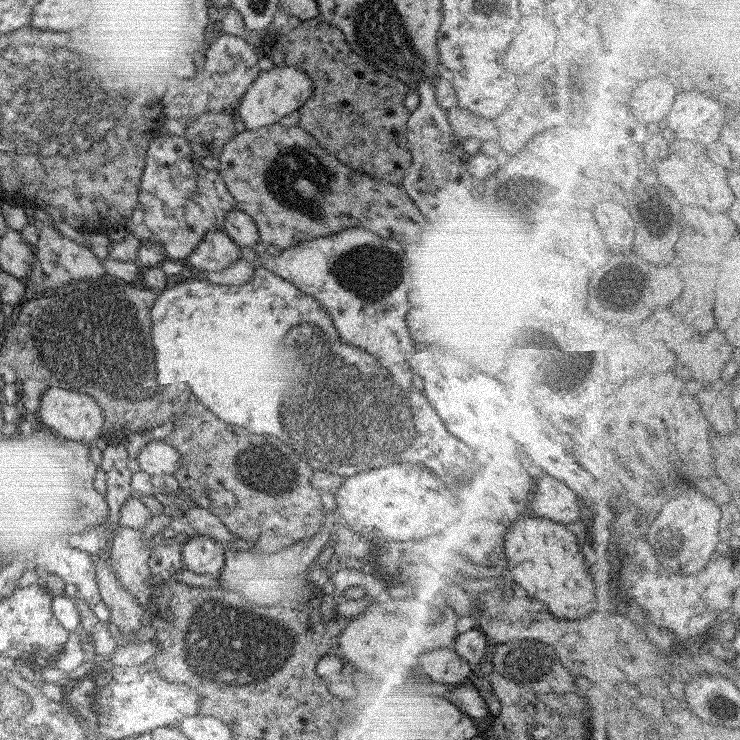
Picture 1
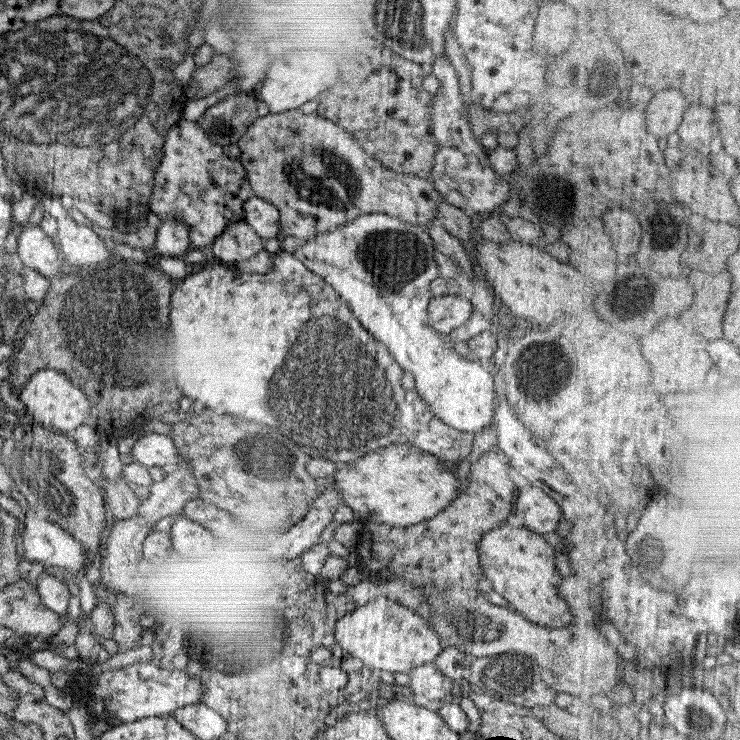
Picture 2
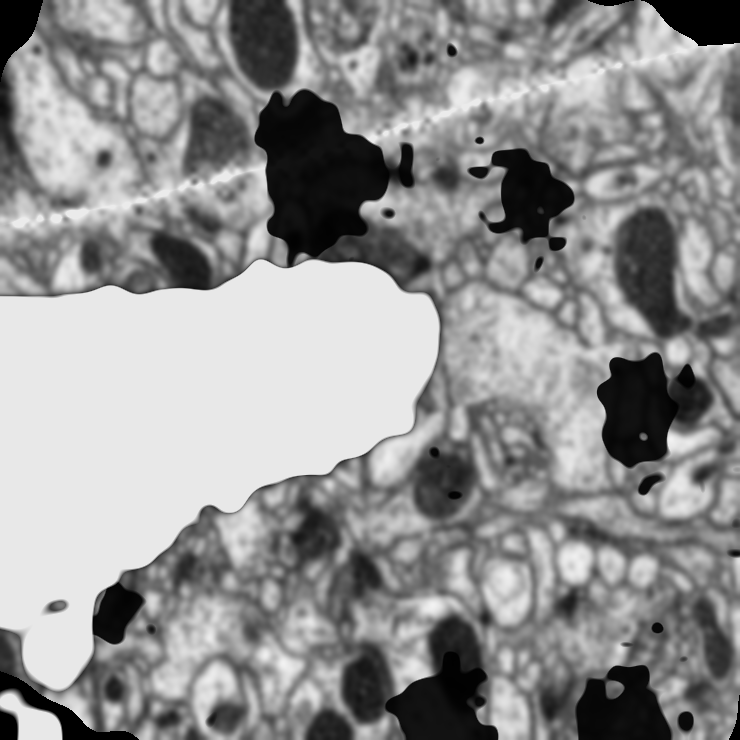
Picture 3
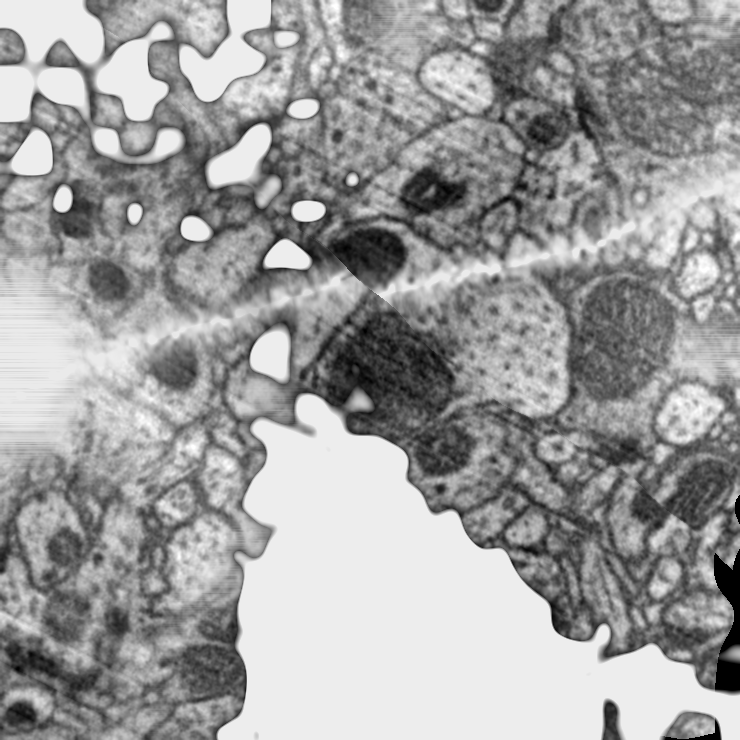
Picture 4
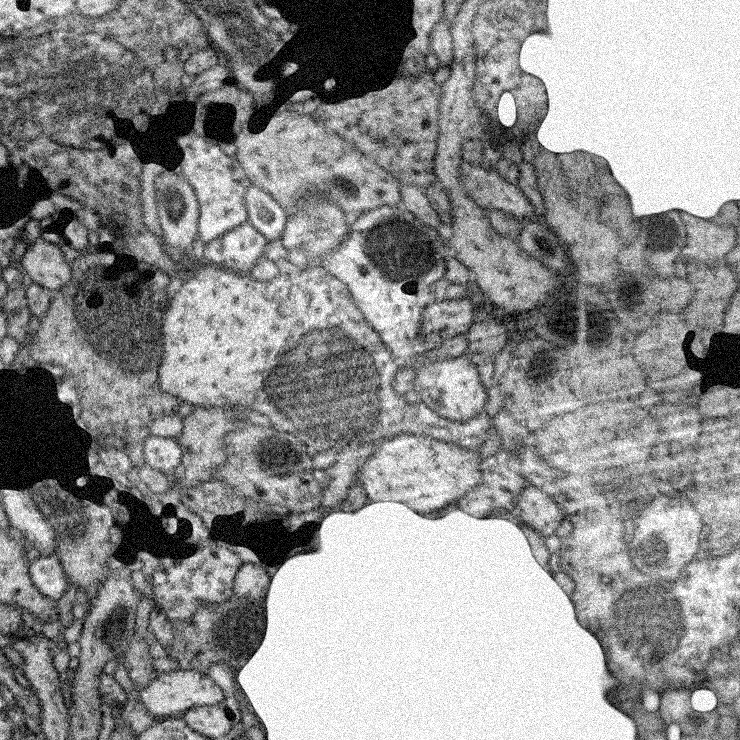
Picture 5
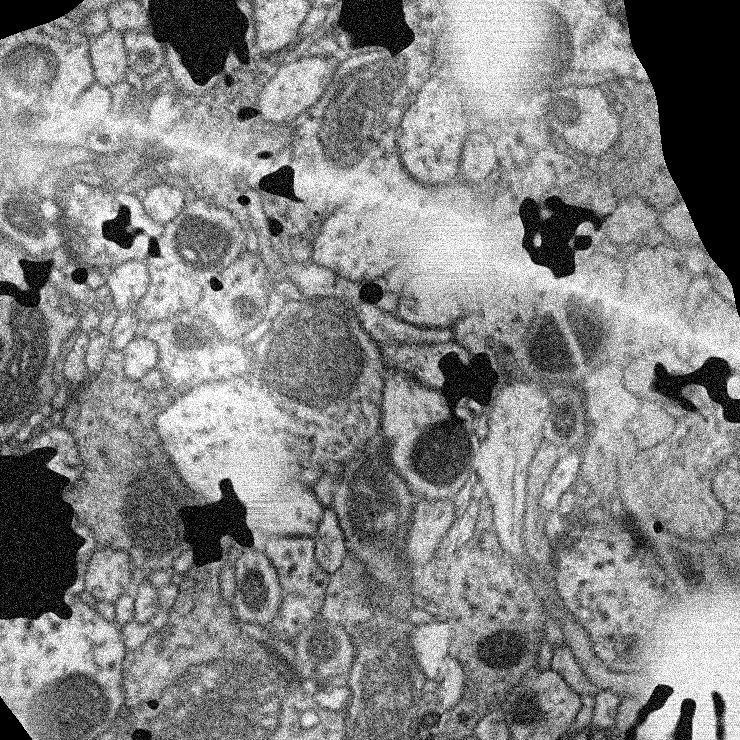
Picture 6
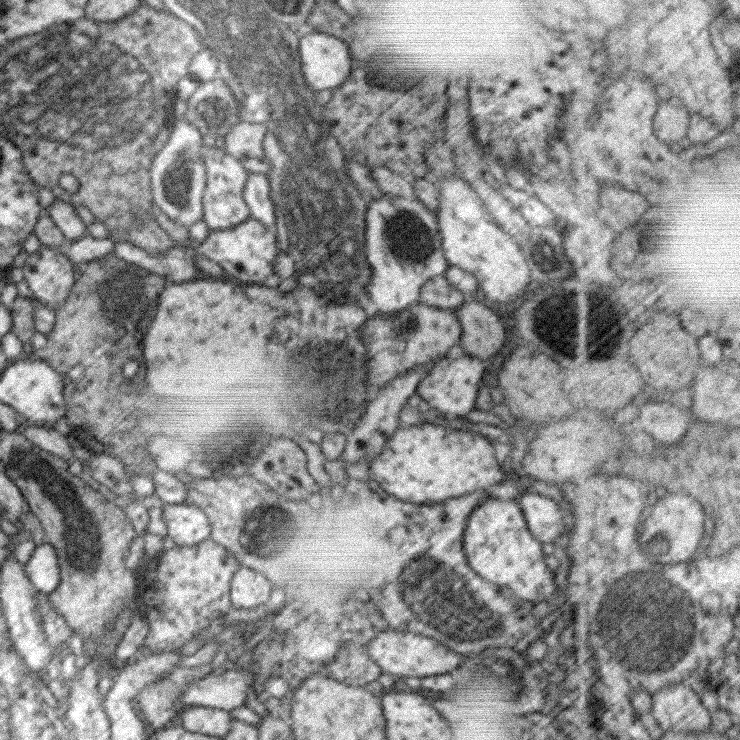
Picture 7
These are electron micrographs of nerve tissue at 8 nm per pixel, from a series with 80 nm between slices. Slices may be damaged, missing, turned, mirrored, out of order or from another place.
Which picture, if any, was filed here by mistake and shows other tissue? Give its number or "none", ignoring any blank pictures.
3

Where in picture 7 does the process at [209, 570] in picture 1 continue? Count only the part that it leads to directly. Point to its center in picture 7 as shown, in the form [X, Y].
[184, 525]

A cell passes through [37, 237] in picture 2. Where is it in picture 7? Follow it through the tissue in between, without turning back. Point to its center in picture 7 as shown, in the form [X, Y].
[49, 274]

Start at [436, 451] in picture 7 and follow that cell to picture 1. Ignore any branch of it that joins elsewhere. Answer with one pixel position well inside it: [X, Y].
[399, 502]

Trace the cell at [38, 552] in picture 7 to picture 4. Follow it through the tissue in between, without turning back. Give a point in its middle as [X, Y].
[667, 575]

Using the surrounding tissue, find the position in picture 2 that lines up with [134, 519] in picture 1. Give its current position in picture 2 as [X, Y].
[125, 508]

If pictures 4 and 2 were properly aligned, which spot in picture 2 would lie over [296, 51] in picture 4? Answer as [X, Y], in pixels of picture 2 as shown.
[467, 45]

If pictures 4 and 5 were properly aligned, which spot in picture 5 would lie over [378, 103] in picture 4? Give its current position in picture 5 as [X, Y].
[385, 97]

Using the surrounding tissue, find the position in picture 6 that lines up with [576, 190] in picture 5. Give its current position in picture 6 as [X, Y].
[618, 462]

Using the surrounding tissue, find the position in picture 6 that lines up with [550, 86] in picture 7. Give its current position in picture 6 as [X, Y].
[637, 568]

